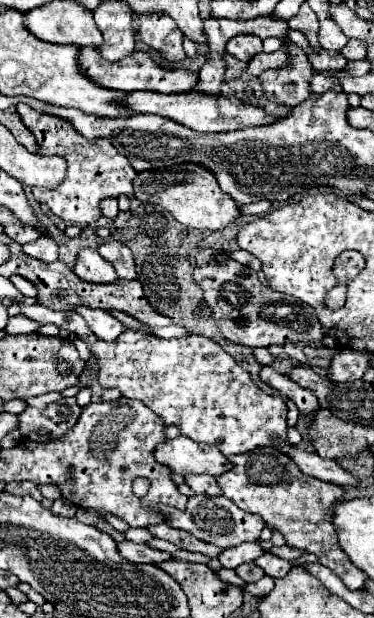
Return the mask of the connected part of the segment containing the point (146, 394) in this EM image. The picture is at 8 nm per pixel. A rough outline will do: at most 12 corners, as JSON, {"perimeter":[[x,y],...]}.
{"perimeter":[[77,312],[21,314],[83,340],[101,388],[141,400],[225,456],[273,446],[307,476],[357,480],[287,442],[285,402],[217,342]]}

